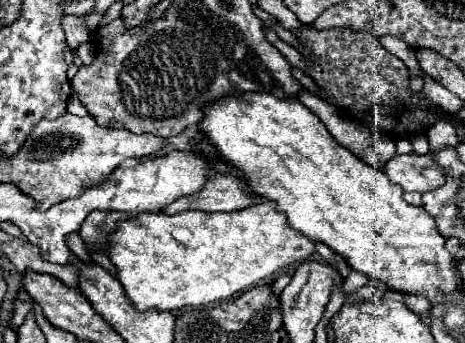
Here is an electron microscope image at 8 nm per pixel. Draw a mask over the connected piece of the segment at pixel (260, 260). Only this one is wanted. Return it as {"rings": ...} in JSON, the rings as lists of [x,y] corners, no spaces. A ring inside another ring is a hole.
{"rings":[[[260,203],[232,213],[204,213],[182,211],[176,215],[164,213],[140,213],[132,219],[118,221],[116,231],[108,235],[108,257],[116,267],[116,279],[120,281],[128,301],[138,311],[158,309],[176,311],[182,307],[208,305],[230,299],[232,295],[258,285],[266,277],[278,275],[290,263],[302,263],[314,253],[314,243],[300,231],[288,227],[286,215],[276,211],[276,203]]]}

